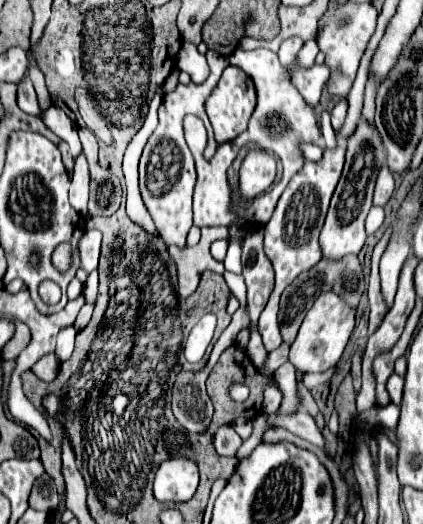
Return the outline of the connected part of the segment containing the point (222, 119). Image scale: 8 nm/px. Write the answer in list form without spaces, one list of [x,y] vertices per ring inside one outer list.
[[[228,66],[218,82],[218,86],[212,90],[206,102],[206,114],[210,118],[210,124],[214,128],[214,136],[218,144],[230,142],[238,134],[242,134],[248,126],[248,120],[256,106],[256,88],[252,86],[252,78],[248,78],[240,68]]]

